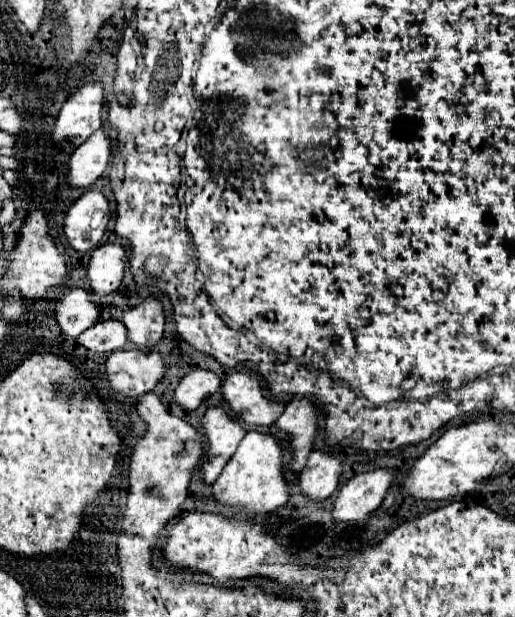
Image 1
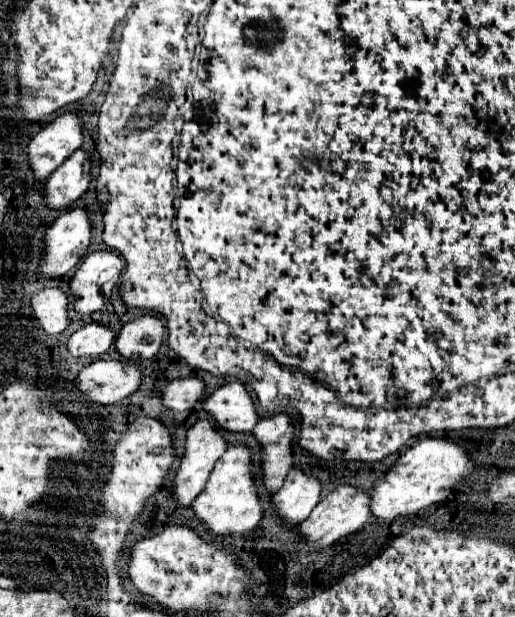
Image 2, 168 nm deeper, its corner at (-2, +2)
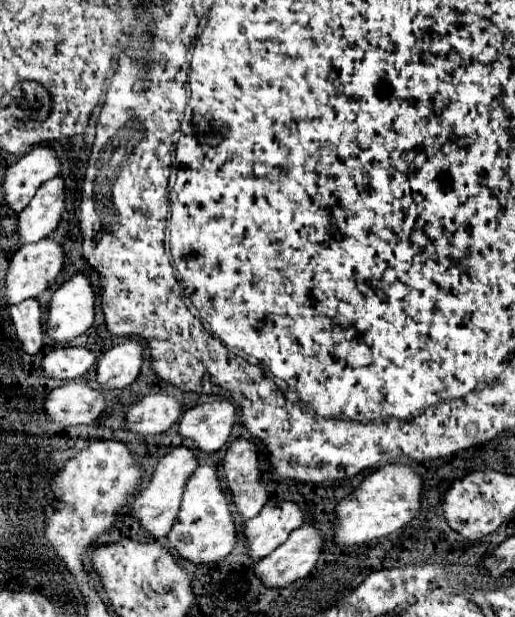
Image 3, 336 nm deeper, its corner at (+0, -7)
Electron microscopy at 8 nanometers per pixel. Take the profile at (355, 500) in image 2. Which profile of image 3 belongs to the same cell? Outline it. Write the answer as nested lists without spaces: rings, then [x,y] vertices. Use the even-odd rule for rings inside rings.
[[[305,523],[303,527],[295,529],[283,545],[279,545],[273,553],[269,553],[269,555],[263,557],[259,563],[255,563],[255,565],[253,565],[253,575],[255,575],[265,587],[269,587],[269,589],[287,587],[287,585],[291,585],[291,583],[295,583],[295,581],[299,581],[299,579],[303,579],[303,577],[309,575],[309,571],[311,571],[311,569],[315,567],[315,563],[317,563],[317,557],[319,557],[319,553],[321,553],[321,547],[323,547],[323,537],[321,537],[321,533],[319,533],[315,527],[311,527],[311,523]]]

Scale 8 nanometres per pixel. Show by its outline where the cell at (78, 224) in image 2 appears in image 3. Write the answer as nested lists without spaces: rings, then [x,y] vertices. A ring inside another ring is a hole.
[[[41,239],[37,243],[23,245],[13,255],[9,269],[7,269],[7,277],[5,277],[5,283],[7,283],[5,299],[7,299],[7,303],[15,305],[15,303],[21,303],[25,299],[39,297],[49,287],[49,283],[55,281],[55,277],[61,273],[61,269],[63,269],[63,249],[57,241]]]

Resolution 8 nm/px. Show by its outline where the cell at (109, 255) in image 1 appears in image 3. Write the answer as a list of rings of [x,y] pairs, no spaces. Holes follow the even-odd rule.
[[[83,273],[65,281],[47,303],[47,337],[51,343],[69,343],[93,325],[95,293]]]

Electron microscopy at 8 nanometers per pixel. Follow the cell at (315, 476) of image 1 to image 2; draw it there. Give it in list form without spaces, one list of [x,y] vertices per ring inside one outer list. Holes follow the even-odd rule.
[[[291,468],[285,484],[273,496],[273,502],[275,502],[277,514],[285,522],[297,524],[305,520],[311,514],[311,510],[319,504],[321,500],[319,496],[321,496],[319,478],[299,468]]]

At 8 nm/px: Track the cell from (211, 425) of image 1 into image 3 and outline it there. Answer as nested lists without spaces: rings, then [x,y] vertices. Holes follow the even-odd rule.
[[[175,447],[171,449],[171,453],[167,453],[165,457],[159,459],[159,463],[155,465],[155,471],[149,479],[149,483],[135,495],[135,499],[129,505],[129,515],[135,517],[139,521],[139,525],[149,531],[155,539],[165,537],[179,513],[179,505],[181,505],[181,497],[183,497],[183,487],[189,479],[189,475],[195,471],[197,467],[197,459],[193,455],[191,449],[187,447]]]

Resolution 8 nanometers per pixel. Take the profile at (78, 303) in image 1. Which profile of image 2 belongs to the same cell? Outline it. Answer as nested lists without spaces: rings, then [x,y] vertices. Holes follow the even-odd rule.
[[[45,288],[31,298],[35,318],[47,334],[61,334],[69,328],[69,298],[61,288]]]

